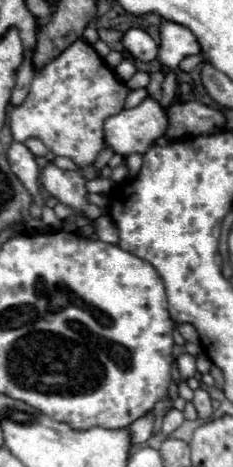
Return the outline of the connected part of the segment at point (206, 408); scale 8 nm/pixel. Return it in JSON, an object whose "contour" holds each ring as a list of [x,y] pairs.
{"contour":[[[203,388],[195,390],[193,404],[195,404],[197,412],[199,412],[199,418],[203,418],[203,420],[211,418],[211,414],[213,414],[213,404],[211,404],[211,398],[209,398],[209,394],[207,394]]]}

